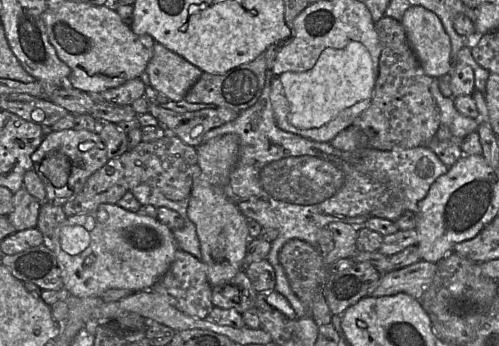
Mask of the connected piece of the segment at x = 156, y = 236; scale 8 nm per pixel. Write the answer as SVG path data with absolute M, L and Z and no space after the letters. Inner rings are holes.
M100 204L95 209L67 217L44 244L56 256L66 294L80 298L100 297L108 289L151 290L168 271L178 245L173 230L157 218L128 211L117 204Z

